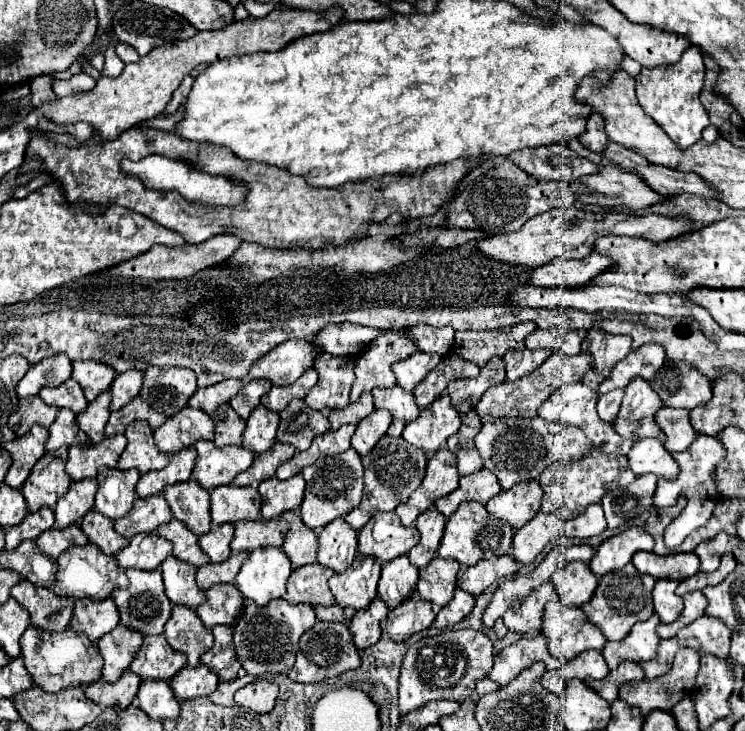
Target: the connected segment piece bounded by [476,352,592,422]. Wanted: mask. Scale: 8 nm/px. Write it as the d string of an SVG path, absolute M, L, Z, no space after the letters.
M558 352L550 354L546 358L546 362L542 366L538 366L534 372L530 372L528 376L522 376L520 380L516 382L502 382L502 384L496 384L492 386L484 396L482 400L478 402L476 406L476 412L480 416L482 422L488 422L492 418L498 418L498 416L522 416L522 418L534 418L536 416L536 410L538 406L550 398L550 394L566 384L576 384L582 380L582 376L586 374L586 370L590 368L592 364L592 356L590 354L576 354L576 356L562 356Z

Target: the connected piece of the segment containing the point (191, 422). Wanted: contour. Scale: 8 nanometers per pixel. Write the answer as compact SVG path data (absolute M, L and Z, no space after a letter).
M186 406L154 430L154 440L160 450L174 454L198 440L212 440L214 428L216 424L206 412Z

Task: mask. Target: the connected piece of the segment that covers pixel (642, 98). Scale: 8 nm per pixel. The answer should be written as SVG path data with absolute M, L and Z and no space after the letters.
M690 46L676 64L654 68L642 67L640 74L636 76L636 96L640 106L682 150L698 142L702 138L702 130L710 124L708 110L700 102L704 74L706 66L702 62L702 50L698 46Z

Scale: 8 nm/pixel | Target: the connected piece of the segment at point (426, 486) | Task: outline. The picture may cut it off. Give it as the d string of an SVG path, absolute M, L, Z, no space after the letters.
M448 448L438 450L430 460L428 460L428 470L426 476L416 492L408 498L408 502L402 502L394 512L402 520L404 526L410 526L418 514L428 510L434 500L440 496L446 496L458 488L458 470L456 470L456 458Z

